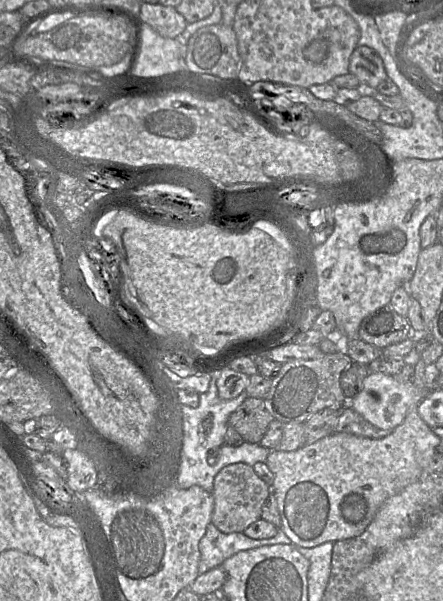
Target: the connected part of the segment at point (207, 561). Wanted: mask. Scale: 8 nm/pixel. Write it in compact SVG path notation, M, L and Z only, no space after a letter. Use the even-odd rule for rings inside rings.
M209 523L199 542L200 559L198 573L203 574L222 563L234 554L266 545L293 544L281 528L274 537L253 539L243 532L222 533L213 523Z

